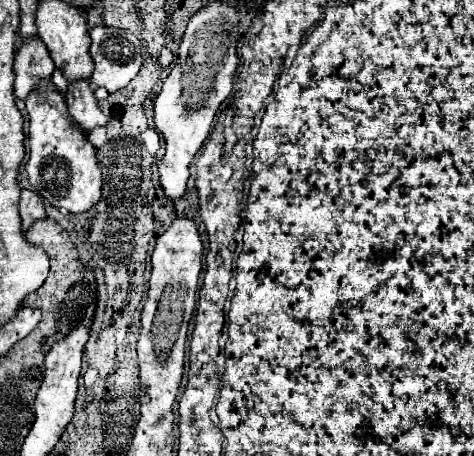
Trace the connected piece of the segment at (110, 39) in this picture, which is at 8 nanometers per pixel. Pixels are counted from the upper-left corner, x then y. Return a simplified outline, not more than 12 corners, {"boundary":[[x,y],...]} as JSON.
{"boundary":[[92,28],[94,86],[110,94],[140,72],[142,54],[128,30]]}

